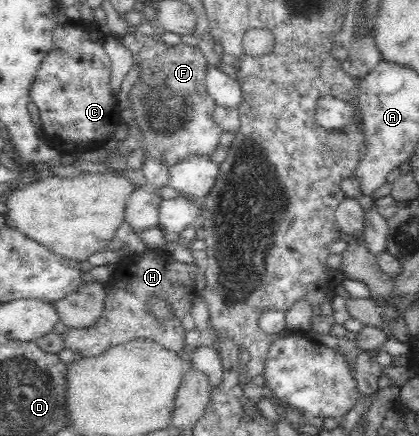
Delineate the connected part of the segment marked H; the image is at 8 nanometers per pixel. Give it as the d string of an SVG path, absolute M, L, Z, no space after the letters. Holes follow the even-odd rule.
M147 250L134 256L128 256L125 261L120 261L117 271L110 277L106 286L108 292L104 302L104 310L101 318L96 320L96 324L90 328L68 328L61 334L64 346L74 350L82 357L98 356L111 346L122 344L134 340L135 338L145 338L161 344L168 350L188 350L185 342L186 331L182 326L182 319L186 314L191 313L194 307L194 302L197 300L199 294L195 289L195 277L203 268L201 263L198 264L184 264L184 262L177 262L165 250ZM150 298L163 298L167 300L167 304L173 310L173 316L170 319L160 321L158 317L154 317L152 313L148 313L148 306L150 306Z

